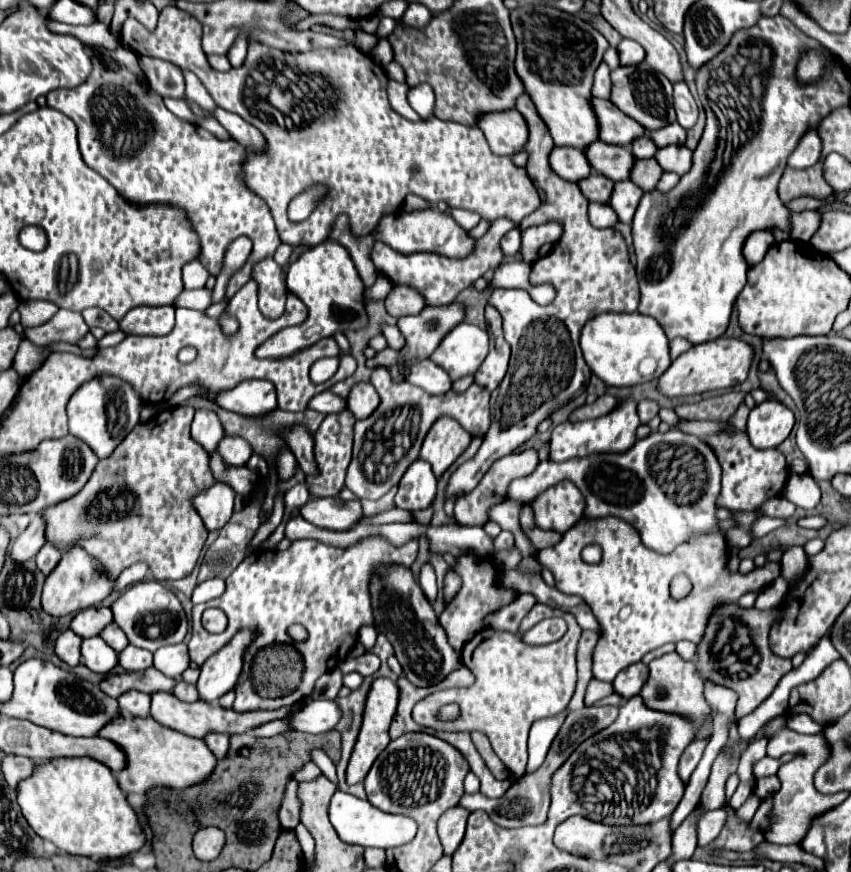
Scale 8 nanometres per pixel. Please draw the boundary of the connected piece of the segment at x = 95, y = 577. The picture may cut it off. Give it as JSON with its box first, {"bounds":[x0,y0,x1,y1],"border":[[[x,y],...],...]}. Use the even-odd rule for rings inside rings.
{"bounds":[42,546,114,616],"border":[[[74,546],[62,556],[58,566],[48,574],[42,590],[42,608],[52,616],[66,616],[82,608],[100,604],[108,594],[112,594],[112,590],[114,590],[114,580],[108,578],[102,566],[98,566],[98,562],[94,562],[94,558],[86,554],[86,550]]]}

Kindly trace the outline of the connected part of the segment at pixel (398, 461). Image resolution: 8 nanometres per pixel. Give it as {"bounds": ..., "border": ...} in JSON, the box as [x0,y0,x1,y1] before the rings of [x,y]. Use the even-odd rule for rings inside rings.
{"bounds":[346,368,490,500],"border":[[[374,368],[370,376],[372,386],[380,394],[380,406],[370,414],[370,418],[356,420],[354,424],[354,454],[352,462],[348,466],[346,476],[346,488],[350,488],[358,498],[370,498],[378,500],[384,496],[392,486],[400,482],[408,466],[418,458],[420,446],[424,442],[426,432],[440,416],[450,416],[458,420],[466,430],[476,434],[486,434],[490,426],[490,392],[478,384],[472,384],[466,392],[456,394],[454,390],[448,390],[440,396],[430,396],[422,388],[410,384],[410,382],[394,382],[388,368]],[[408,410],[416,410],[418,424],[408,426]],[[408,430],[410,430],[410,442],[408,442]]]}

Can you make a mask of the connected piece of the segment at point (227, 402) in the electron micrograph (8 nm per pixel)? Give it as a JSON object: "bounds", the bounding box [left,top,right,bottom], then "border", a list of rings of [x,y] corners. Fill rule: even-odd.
{"bounds":[214,380,276,416],"border":[[[242,380],[232,390],[216,394],[214,400],[220,408],[244,416],[258,416],[276,408],[276,390],[268,380]]]}

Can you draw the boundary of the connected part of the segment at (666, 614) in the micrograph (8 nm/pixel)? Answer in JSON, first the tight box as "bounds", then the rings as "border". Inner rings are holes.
{"bounds":[538,516,782,682],"border":[[[616,516],[576,522],[556,546],[538,554],[538,562],[550,568],[560,592],[580,596],[596,618],[612,618],[612,632],[600,632],[598,648],[594,648],[592,674],[602,682],[612,682],[620,670],[640,662],[646,652],[666,642],[700,642],[706,622],[718,606],[736,602],[746,592],[760,592],[782,572],[780,562],[766,562],[750,574],[730,574],[728,546],[722,532],[694,534],[694,538],[678,546],[678,550],[666,556],[656,554],[644,546],[638,530],[630,522]],[[588,544],[598,544],[602,548],[602,560],[598,564],[586,564],[580,558],[582,548]],[[674,574],[686,574],[694,586],[688,598],[680,602],[670,598]],[[624,606],[629,606],[631,613],[622,619],[619,611]]]}

